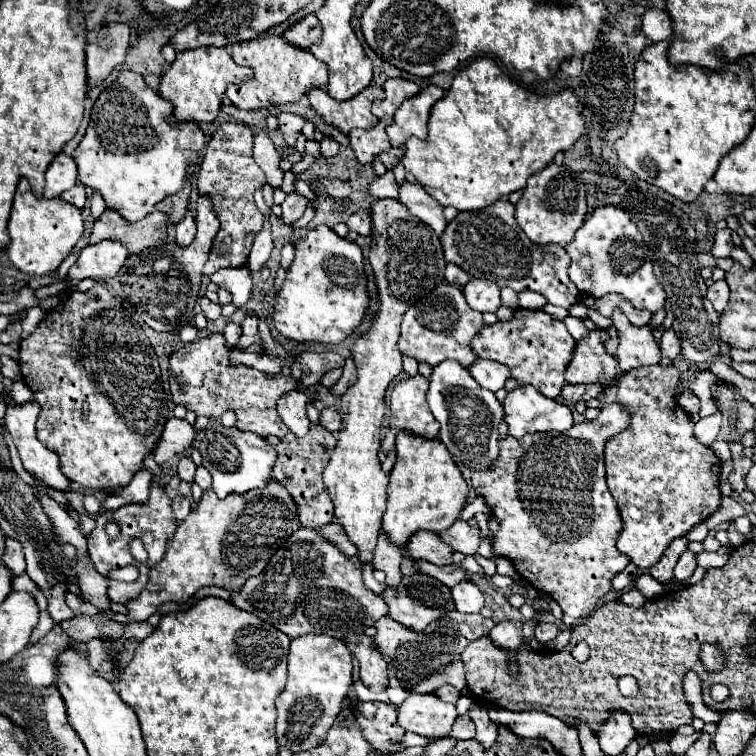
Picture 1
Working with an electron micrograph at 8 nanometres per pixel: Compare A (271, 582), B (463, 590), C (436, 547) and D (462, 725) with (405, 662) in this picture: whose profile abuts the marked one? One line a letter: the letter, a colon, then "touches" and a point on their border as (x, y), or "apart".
A: touches (379, 619)
B: touches (466, 612)
C: apart
D: apart

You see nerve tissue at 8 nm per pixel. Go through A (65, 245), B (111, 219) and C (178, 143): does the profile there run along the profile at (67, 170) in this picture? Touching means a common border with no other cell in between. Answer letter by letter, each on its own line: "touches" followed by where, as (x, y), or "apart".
A: touches (51, 198)
B: apart
C: touches (77, 168)

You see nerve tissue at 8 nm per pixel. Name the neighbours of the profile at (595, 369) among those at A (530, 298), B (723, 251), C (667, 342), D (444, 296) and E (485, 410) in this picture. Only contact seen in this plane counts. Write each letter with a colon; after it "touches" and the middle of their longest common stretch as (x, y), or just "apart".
A: apart
B: apart
C: apart
D: apart
E: apart

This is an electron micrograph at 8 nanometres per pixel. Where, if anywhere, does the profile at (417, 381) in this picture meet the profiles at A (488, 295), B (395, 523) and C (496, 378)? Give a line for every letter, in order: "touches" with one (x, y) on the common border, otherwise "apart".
A: apart
B: touches (417, 435)
C: apart

